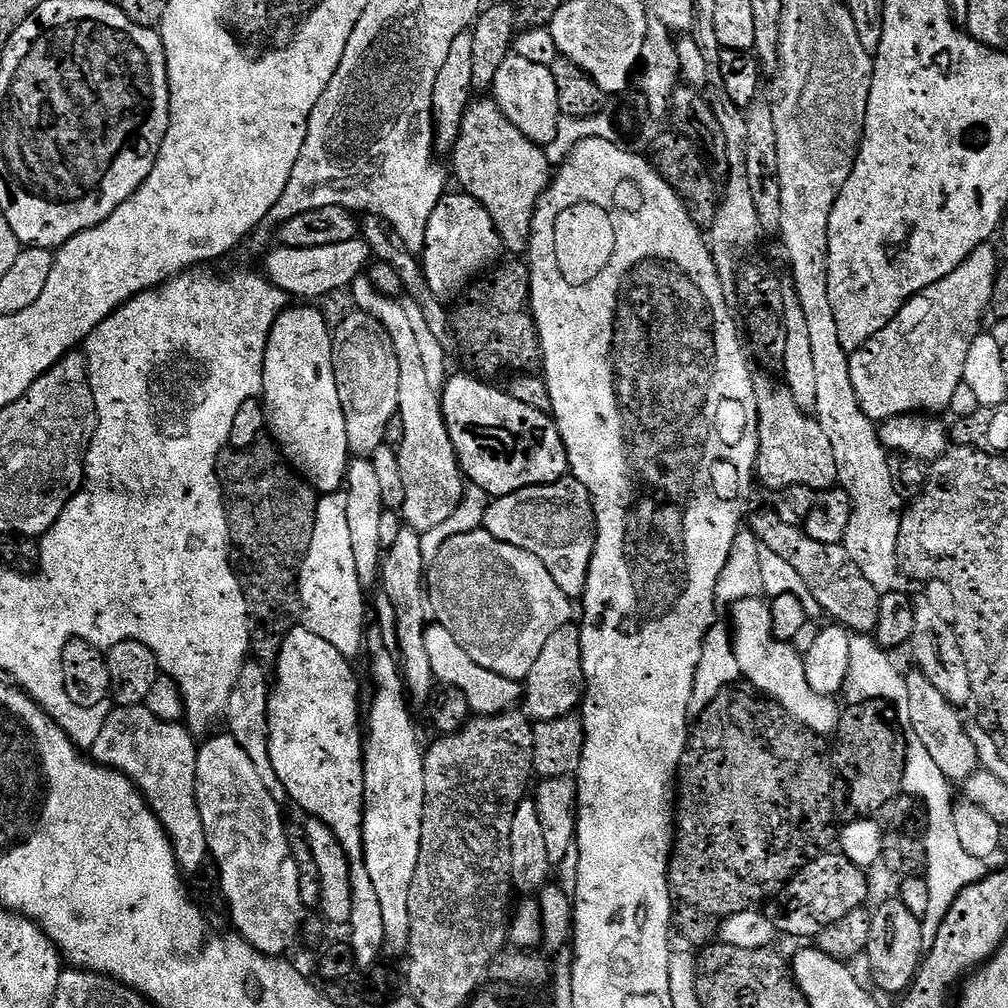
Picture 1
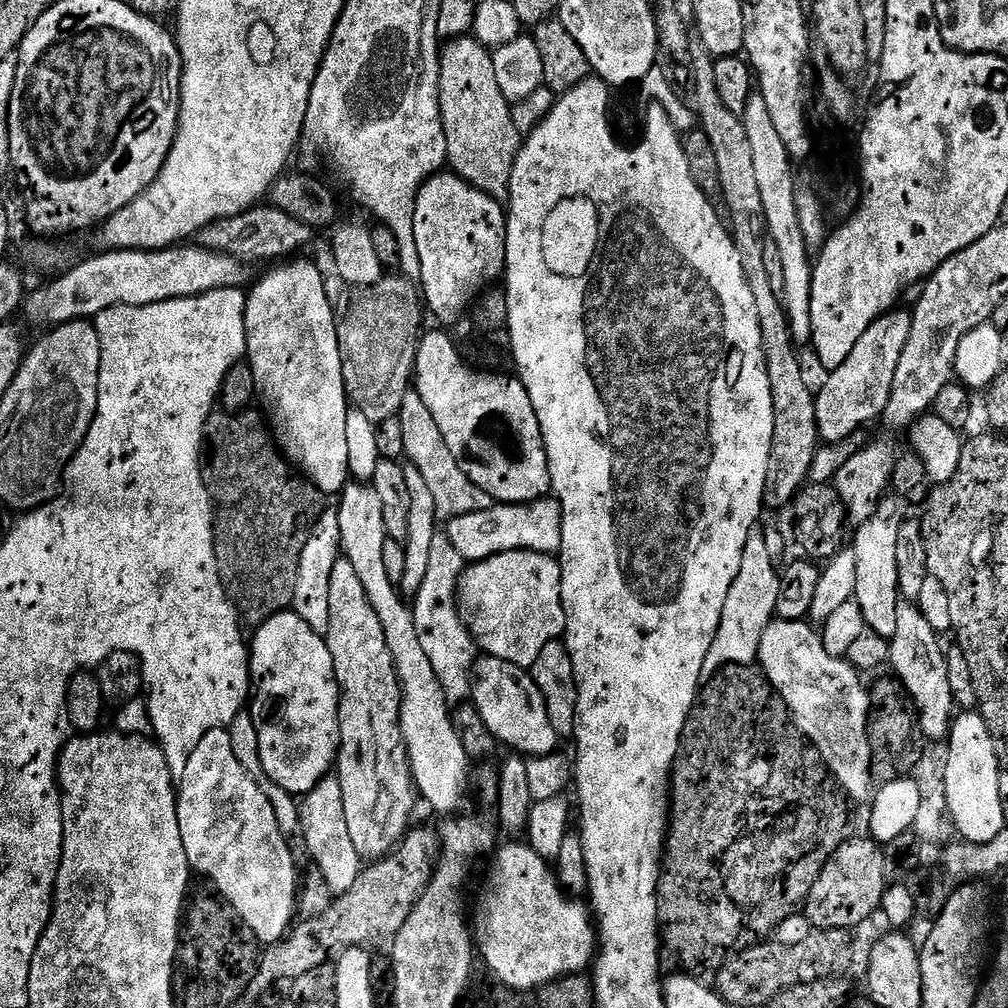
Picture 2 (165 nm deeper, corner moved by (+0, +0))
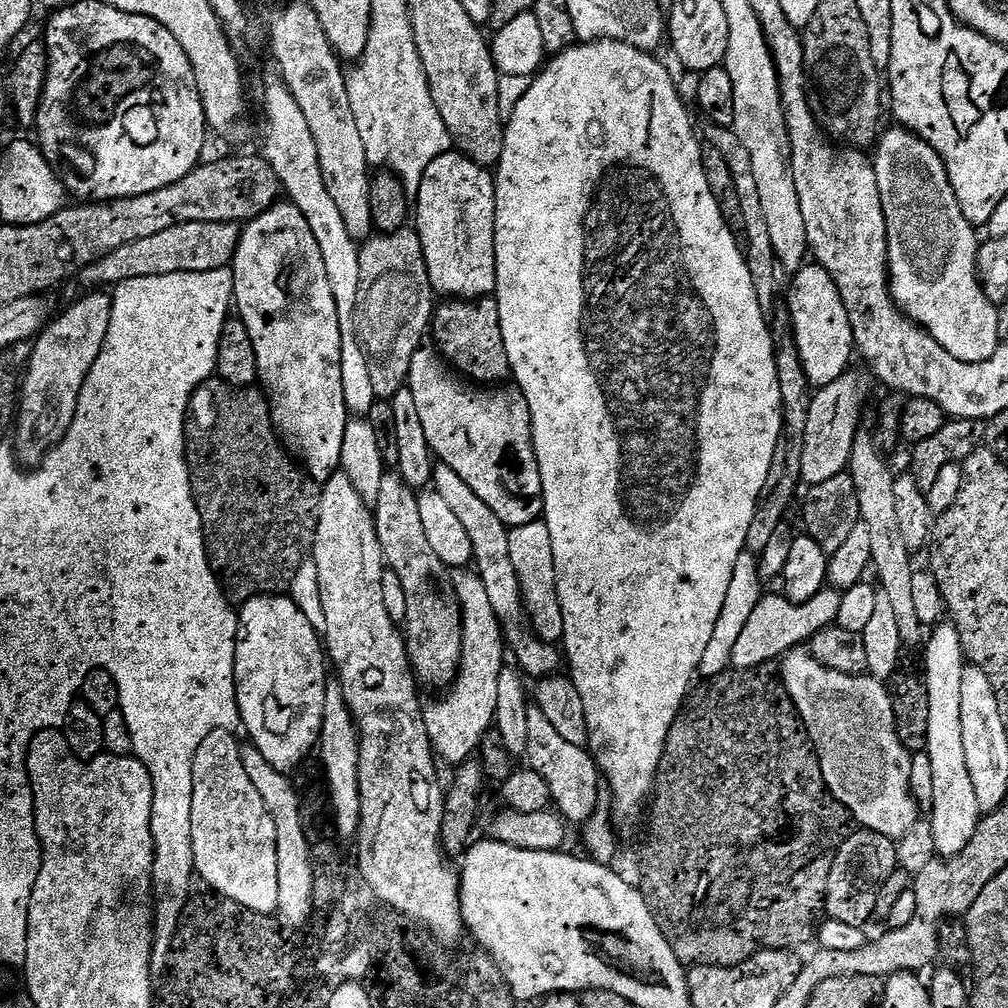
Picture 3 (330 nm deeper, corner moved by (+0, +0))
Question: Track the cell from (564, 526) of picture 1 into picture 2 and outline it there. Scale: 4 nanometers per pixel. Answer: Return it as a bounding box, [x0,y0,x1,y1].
[446,498,562,562]

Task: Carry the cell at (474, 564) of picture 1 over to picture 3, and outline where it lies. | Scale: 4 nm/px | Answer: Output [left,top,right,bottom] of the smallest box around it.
[509,519,564,642]

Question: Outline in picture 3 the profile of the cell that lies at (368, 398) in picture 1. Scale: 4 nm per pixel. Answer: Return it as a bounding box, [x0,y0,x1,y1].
[354,226,434,401]

